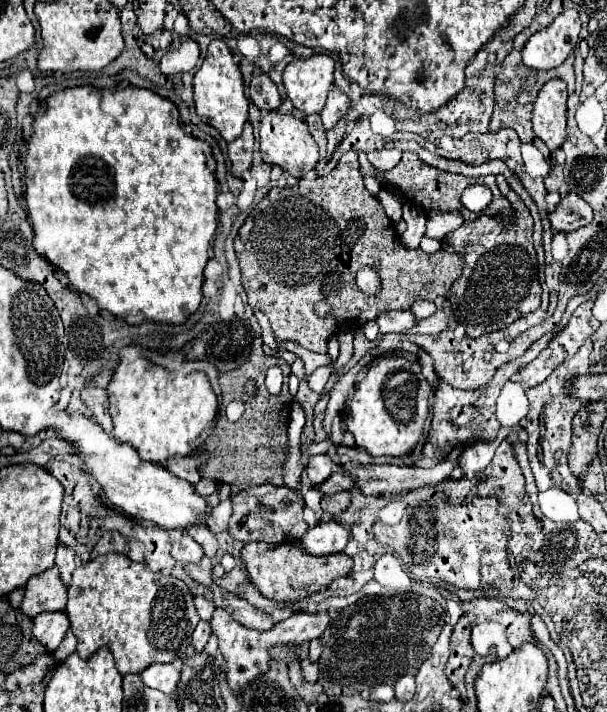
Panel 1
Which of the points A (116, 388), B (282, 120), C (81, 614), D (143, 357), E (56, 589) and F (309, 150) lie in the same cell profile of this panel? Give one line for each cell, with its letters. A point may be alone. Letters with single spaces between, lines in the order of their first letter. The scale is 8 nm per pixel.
A D
B F
C
E

